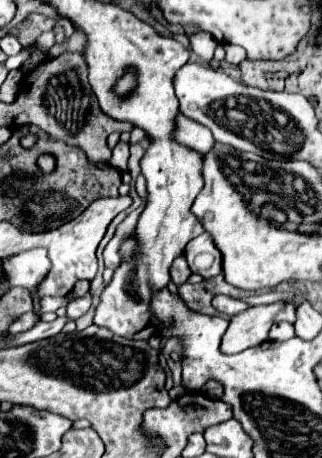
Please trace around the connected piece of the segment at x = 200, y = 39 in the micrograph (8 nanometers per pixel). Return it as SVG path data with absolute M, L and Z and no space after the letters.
M201 31L197 34L188 36L191 49L207 63L213 58L218 42L211 34Z

